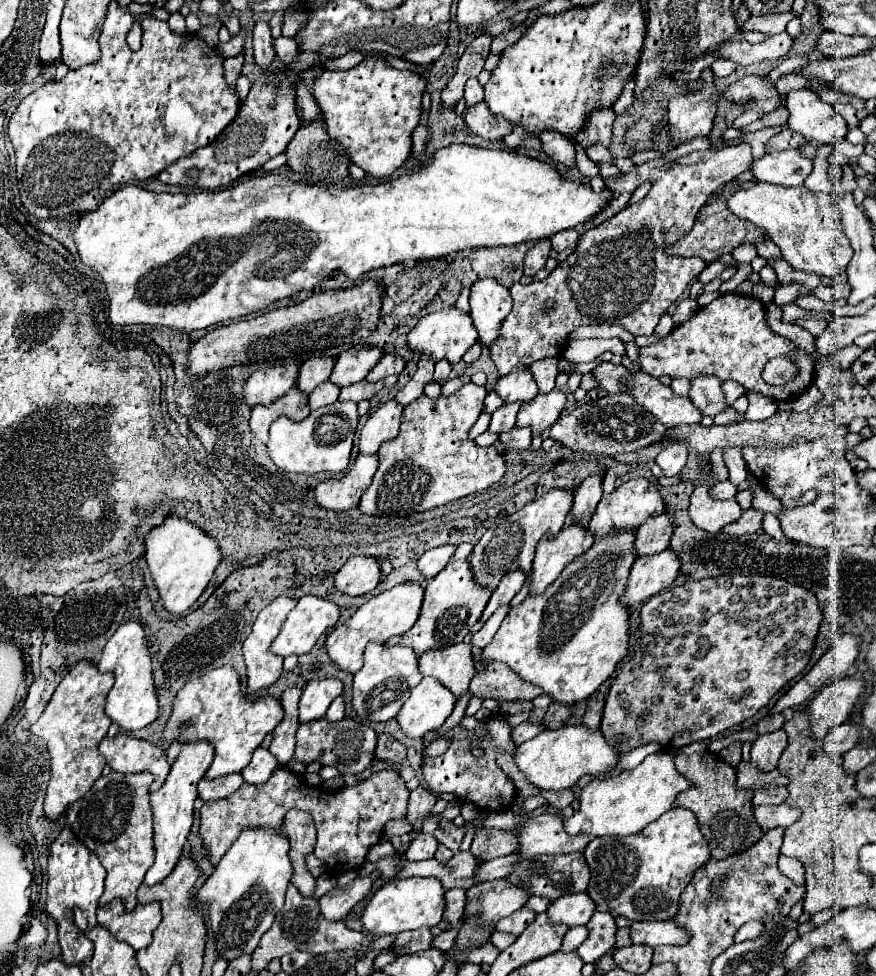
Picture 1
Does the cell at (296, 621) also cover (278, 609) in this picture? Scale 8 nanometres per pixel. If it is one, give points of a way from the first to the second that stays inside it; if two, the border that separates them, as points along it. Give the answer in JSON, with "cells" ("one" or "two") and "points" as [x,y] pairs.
{"cells":"two","points":[[284,659],[279,655],[273,654],[270,651],[270,647],[279,635],[289,612],[295,608],[298,601]]}

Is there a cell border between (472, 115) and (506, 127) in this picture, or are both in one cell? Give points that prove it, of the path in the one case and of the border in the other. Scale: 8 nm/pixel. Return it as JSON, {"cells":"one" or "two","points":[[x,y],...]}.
{"cells":"one","points":[[492,120]]}

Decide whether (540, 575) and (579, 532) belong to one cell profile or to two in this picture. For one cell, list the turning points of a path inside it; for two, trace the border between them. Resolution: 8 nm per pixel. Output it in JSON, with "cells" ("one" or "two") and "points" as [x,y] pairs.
{"cells":"one","points":[[563,553]]}

